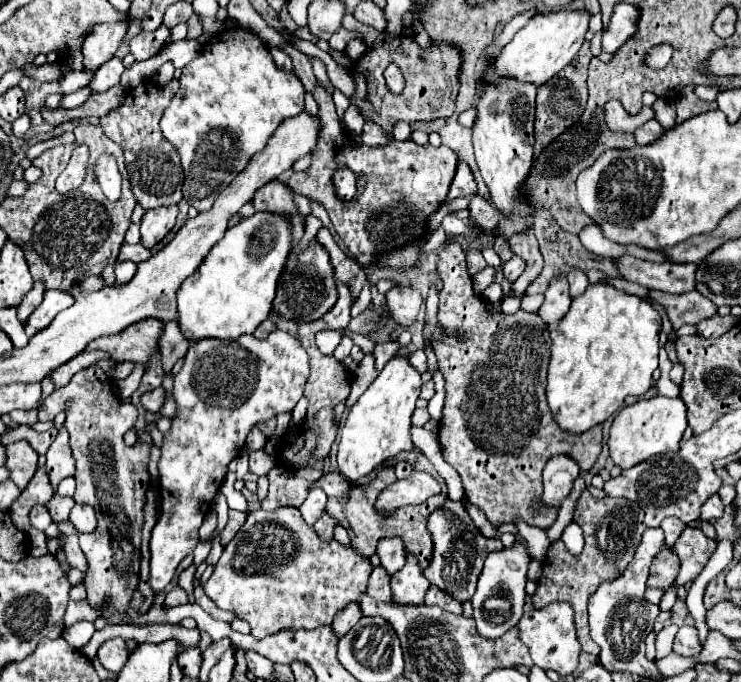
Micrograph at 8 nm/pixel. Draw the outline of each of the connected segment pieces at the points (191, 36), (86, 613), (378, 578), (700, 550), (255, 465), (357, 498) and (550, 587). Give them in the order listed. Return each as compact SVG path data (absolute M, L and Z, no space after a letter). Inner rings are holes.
M194 13L187 21L188 33L185 40L196 40L202 34L202 24L200 17Z
M71 601L71 603L69 603L69 609L67 609L67 613L65 613L65 627L71 627L71 625L75 625L75 623L81 621L81 619L95 621L97 615L99 615L99 613L97 613L95 609L91 609L87 601L83 601L83 603Z
M383 565L375 567L369 577L367 593L377 601L389 601L391 599L391 575L385 571Z
M687 527L673 545L673 551L681 559L681 571L679 571L679 577L674 586L684 586L685 583L695 581L697 575L707 565L709 557L713 555L715 547L717 547L717 543L713 539L709 539L701 529Z
M263 449L249 453L249 470L257 476L267 475L275 465L276 461Z
M385 467L379 477L375 481L371 481L369 485L361 485L361 487L351 487L345 495L343 501L339 501L337 497L329 497L327 501L327 513L337 519L341 525L347 525L347 529L353 531L351 537L351 545L357 549L357 553L365 553L367 557L371 557L375 553L377 541L383 537L391 537L391 535L399 535L405 541L405 549L407 553L415 553L421 567L425 567L425 561L429 561L429 553L433 551L431 547L431 537L427 531L427 515L441 507L445 501L445 495L437 495L433 497L433 503L421 503L421 505L409 505L409 507L401 507L389 515L383 515L375 509L375 501L379 497L379 485L389 485L389 473L395 473L393 467Z
M585 489L577 499L573 511L573 521L577 521L585 533L583 553L577 557L571 555L563 541L558 540L550 545L547 557L543 561L543 573L537 581L537 591L533 595L535 609L543 609L555 601L569 603L575 611L575 629L577 629L577 639L581 643L581 649L591 655L599 653L599 645L589 635L587 599L601 581L617 579L617 575L621 575L621 571L633 559L633 553L641 541L641 533L645 531L643 515L645 513L641 511L641 507L629 499L613 499L613 497L595 499Z

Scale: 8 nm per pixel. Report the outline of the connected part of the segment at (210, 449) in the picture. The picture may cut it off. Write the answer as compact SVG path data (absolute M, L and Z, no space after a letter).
M273 331L267 339L255 339L253 335L241 335L237 341L221 341L221 339L201 339L201 341L195 341L191 343L187 355L185 355L185 363L181 367L181 371L175 375L175 389L173 389L173 397L175 397L175 403L177 403L177 413L173 417L173 425L169 429L169 433L163 435L163 447L161 447L161 459L159 459L159 485L163 487L163 493L161 493L161 515L157 519L157 525L153 527L153 533L151 533L151 587L153 591L163 591L163 587L173 579L175 575L175 569L177 565L181 563L181 559L185 559L187 555L193 553L195 545L199 543L199 527L203 523L203 517L205 513L211 509L211 501L215 497L215 493L221 489L221 481L227 473L227 463L231 459L235 459L243 449L245 449L245 437L247 433L251 431L253 425L257 425L259 421L267 421L269 417L273 415L279 415L283 411L291 411L297 401L303 397L303 387L307 383L307 377L309 377L309 357L305 353L305 349L301 347L301 343L291 337L289 333L285 331Z

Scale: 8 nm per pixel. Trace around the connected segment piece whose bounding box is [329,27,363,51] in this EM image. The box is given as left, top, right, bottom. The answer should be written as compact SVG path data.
M341 27L329 40L329 46L332 49L338 51L344 51L347 43L351 39L363 39L361 34L347 31L345 28Z

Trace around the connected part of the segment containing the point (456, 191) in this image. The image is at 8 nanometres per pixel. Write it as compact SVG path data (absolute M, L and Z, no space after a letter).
M459 161L457 163L457 173L455 173L453 183L449 187L447 199L451 201L455 197L463 197L463 195L469 195L469 193L475 193L475 191L477 191L477 185L475 185L471 169L465 165L465 161Z

